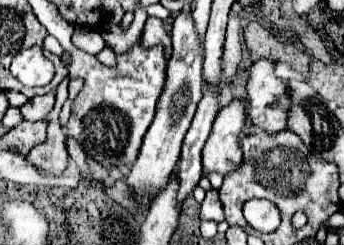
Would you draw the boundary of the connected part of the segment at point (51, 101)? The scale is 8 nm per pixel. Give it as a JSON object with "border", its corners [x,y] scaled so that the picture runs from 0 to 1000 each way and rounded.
{"border":[[[160,376],[125,384],[125,392],[96,392],[90,408],[78,408],[78,424],[61,433],[61,457],[73,473],[73,490],[125,490],[125,473],[160,433]]]}

